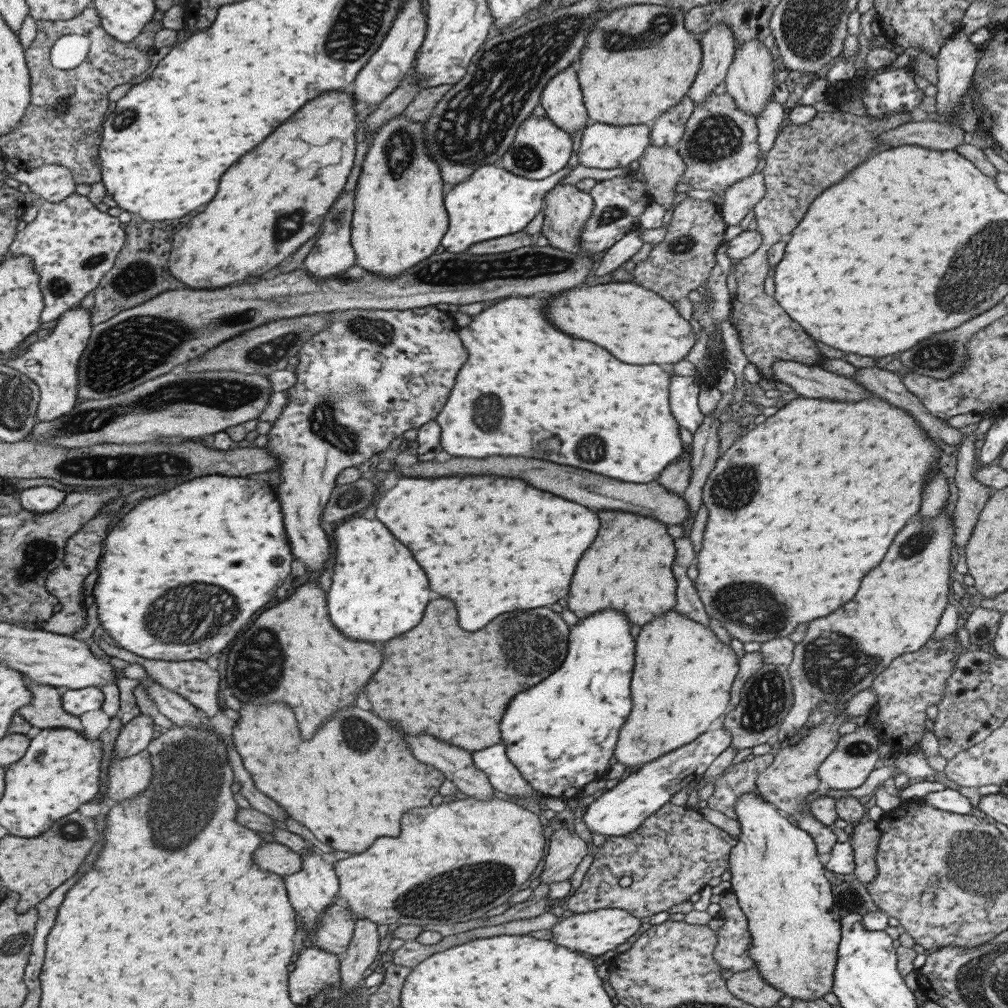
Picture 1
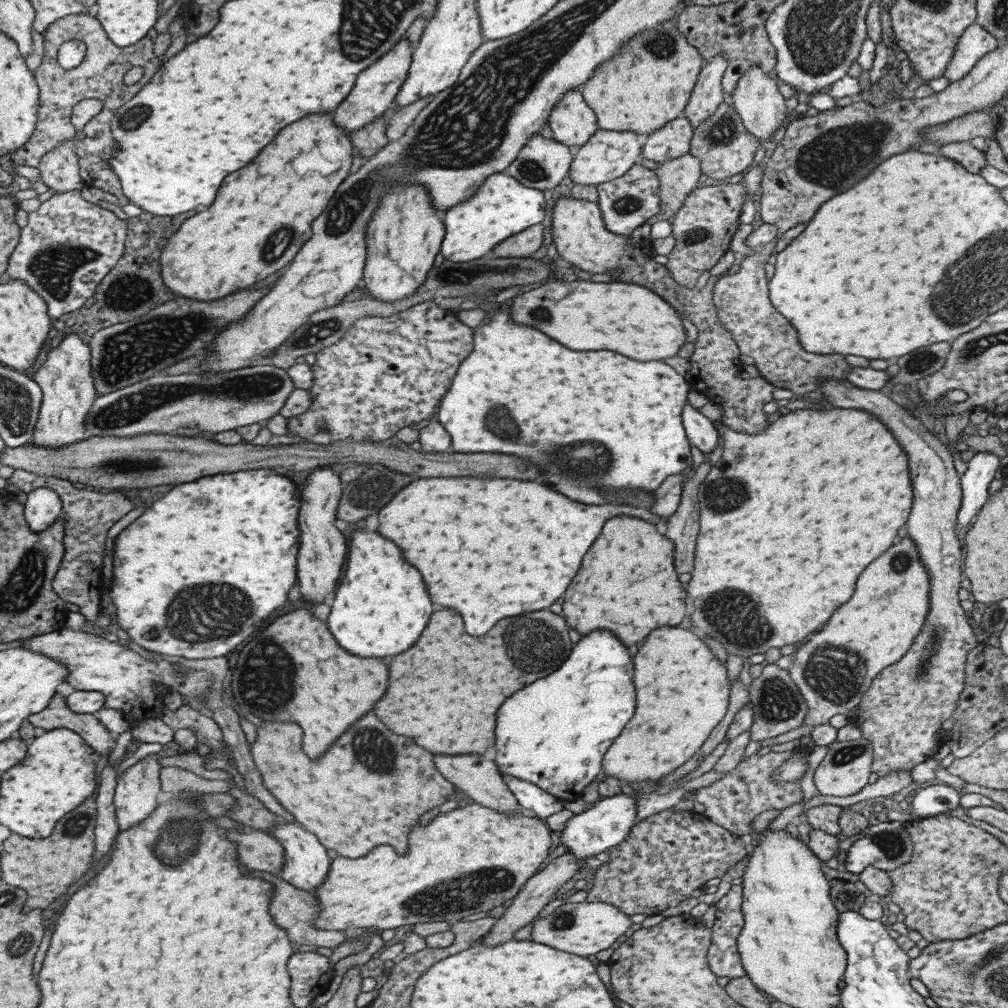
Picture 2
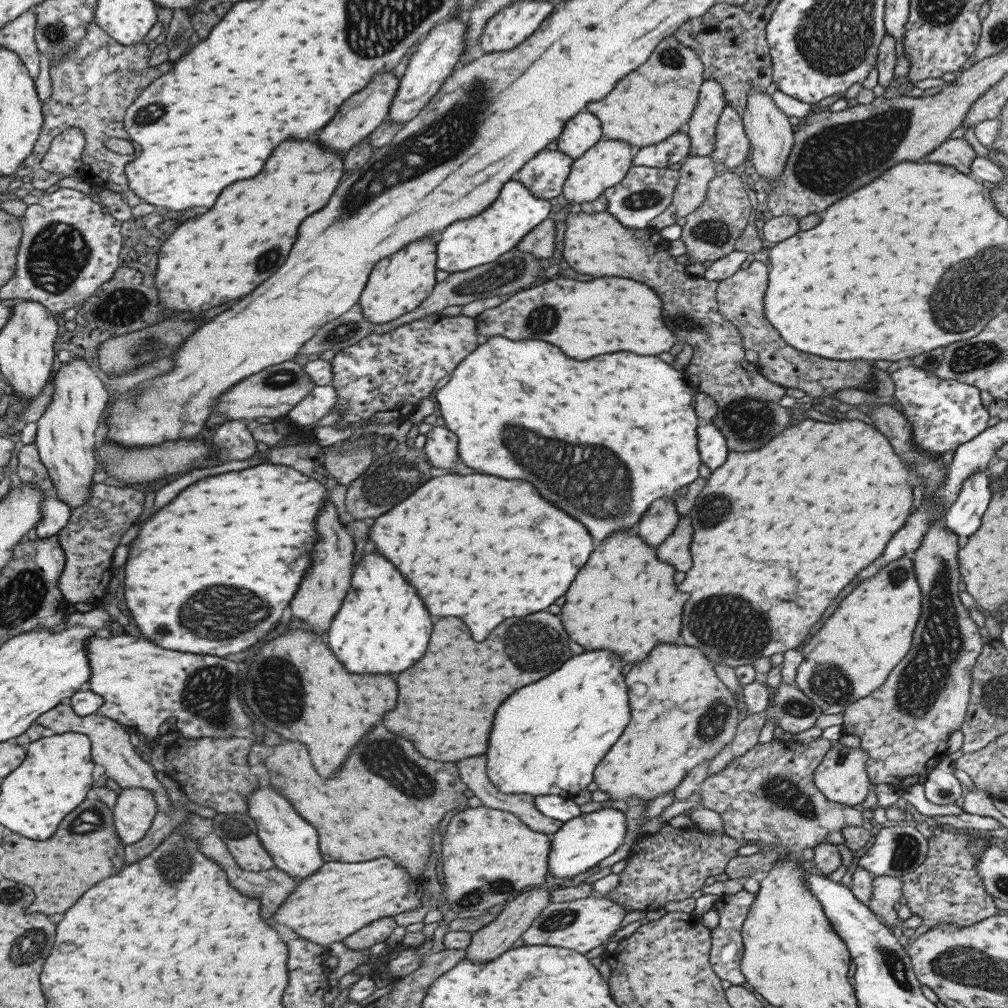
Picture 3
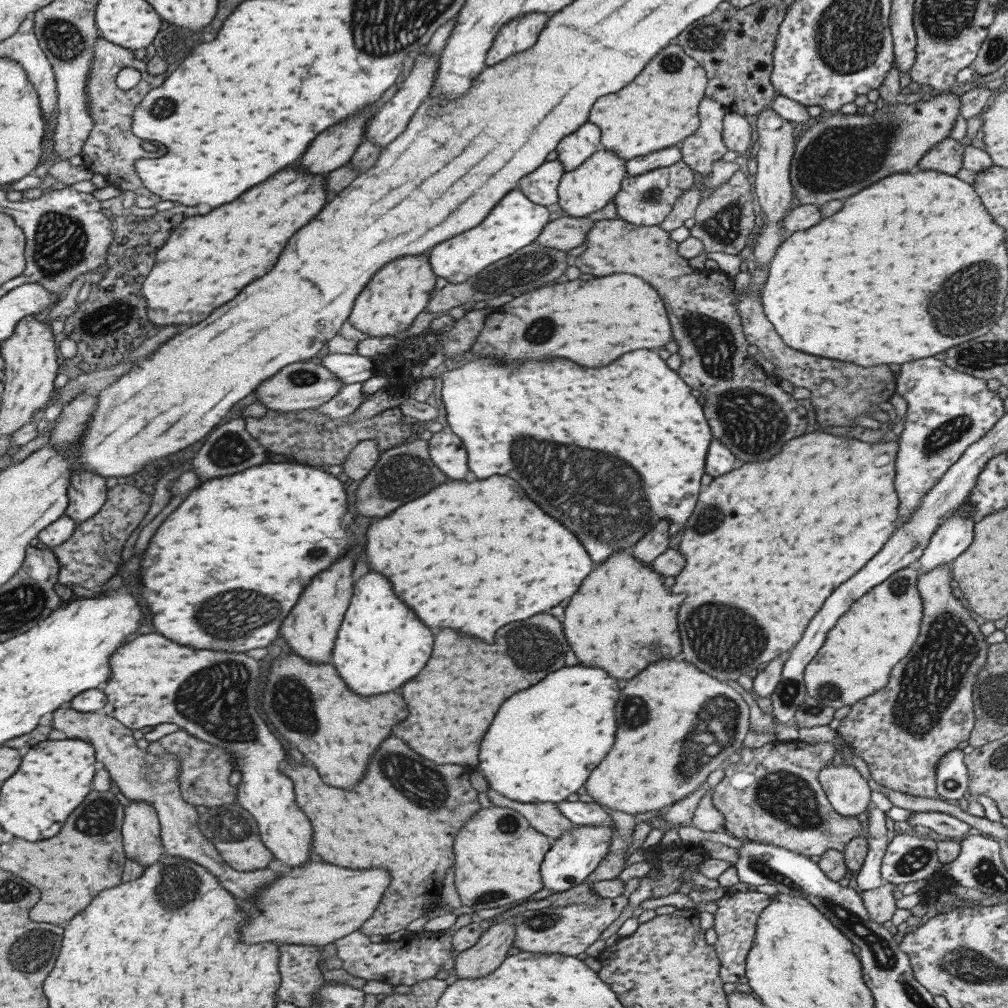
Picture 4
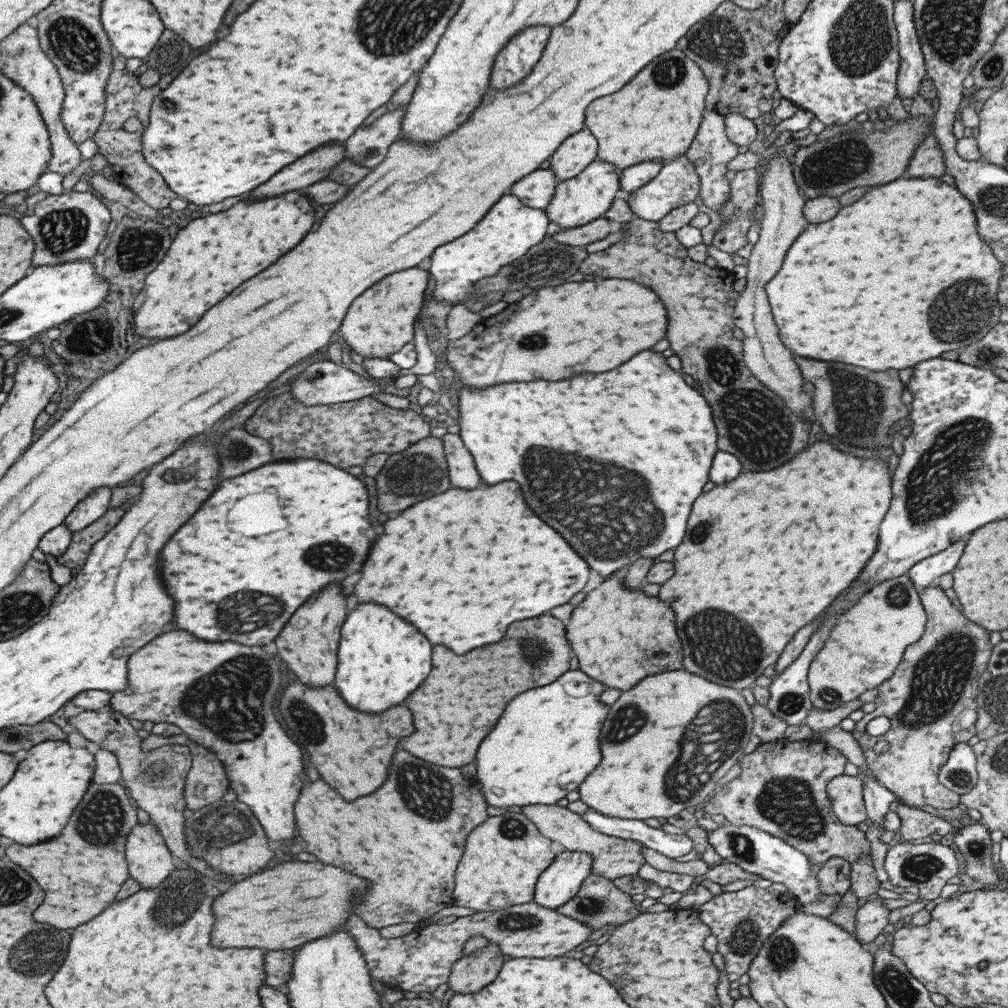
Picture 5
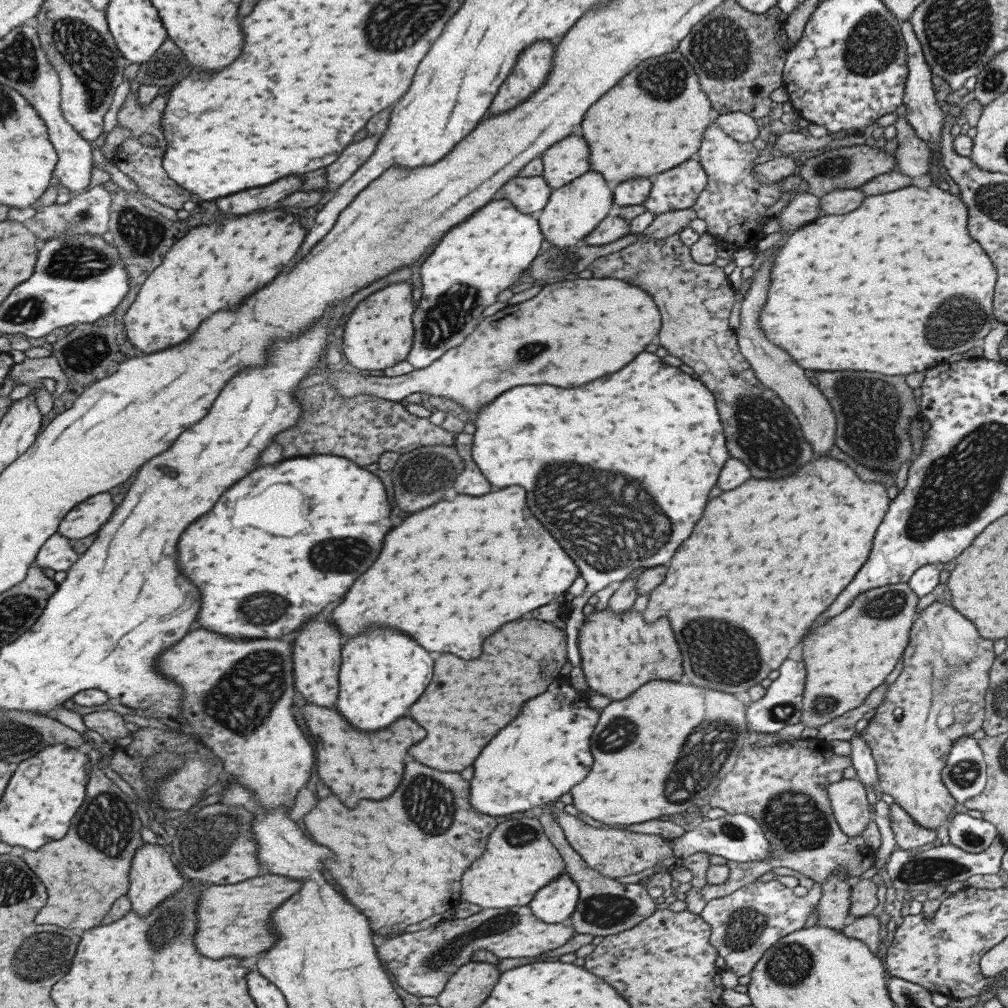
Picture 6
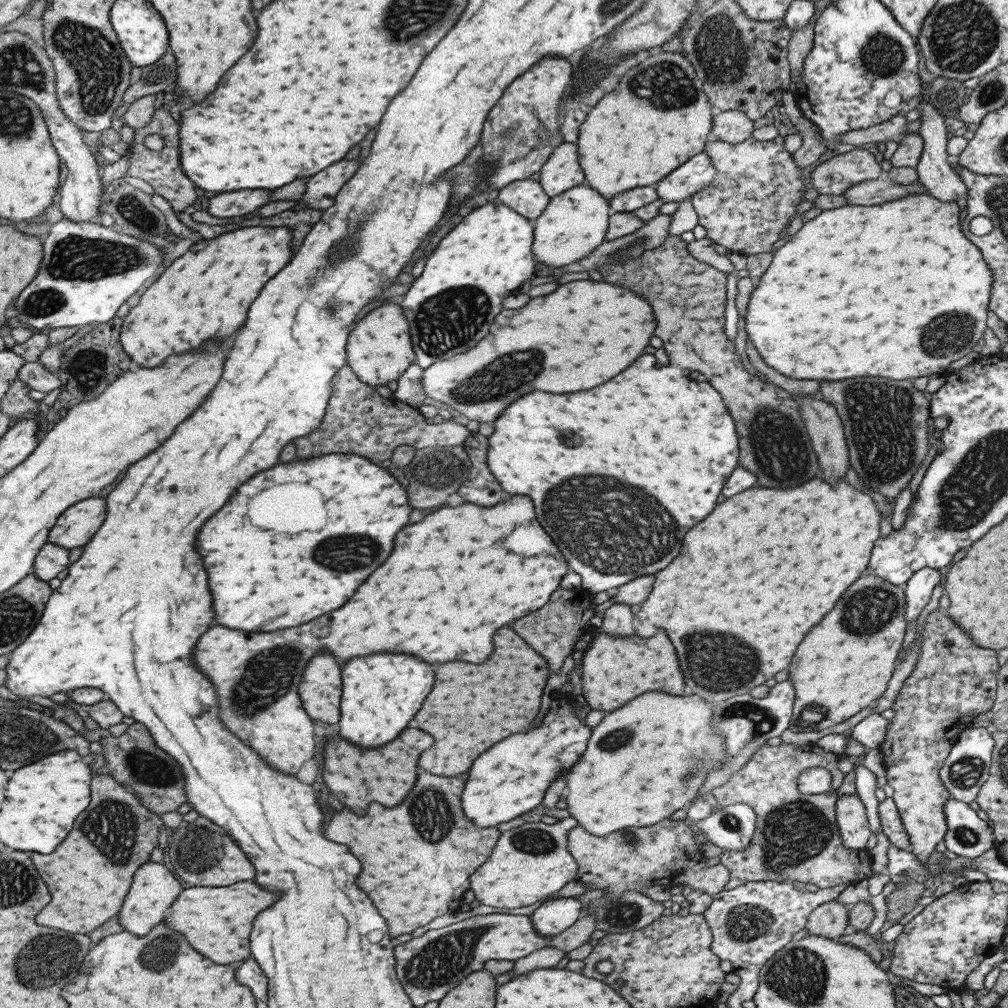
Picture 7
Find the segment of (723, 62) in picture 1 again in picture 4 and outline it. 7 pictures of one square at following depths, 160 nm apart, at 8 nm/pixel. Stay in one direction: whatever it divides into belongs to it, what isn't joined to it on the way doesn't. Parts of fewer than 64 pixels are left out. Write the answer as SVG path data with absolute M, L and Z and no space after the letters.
M704 96L698 106L698 127L679 143L680 160L701 177L710 171L711 163L727 151L721 136L724 113L716 100Z

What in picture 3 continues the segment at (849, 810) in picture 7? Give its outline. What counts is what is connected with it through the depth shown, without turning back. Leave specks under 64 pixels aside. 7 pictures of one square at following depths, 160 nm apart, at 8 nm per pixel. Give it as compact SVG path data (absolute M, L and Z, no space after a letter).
M832 741L829 750L825 752L821 763L812 774L815 788L831 802L846 804L850 807L860 804L871 783L865 770L865 761L867 761L867 754L860 747L850 748L838 741Z

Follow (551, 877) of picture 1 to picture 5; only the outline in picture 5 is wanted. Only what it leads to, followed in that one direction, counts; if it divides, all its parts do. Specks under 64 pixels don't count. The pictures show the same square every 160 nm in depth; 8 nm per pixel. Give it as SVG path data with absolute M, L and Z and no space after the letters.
M489 942L483 948L458 959L451 965L450 975L446 980L448 988L455 993L475 992L487 986L503 964L500 948Z

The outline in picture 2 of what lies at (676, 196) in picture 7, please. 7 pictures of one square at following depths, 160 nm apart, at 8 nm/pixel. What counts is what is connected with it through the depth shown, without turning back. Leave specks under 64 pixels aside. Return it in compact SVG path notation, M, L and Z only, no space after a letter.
M639 162L629 167L625 174L598 184L596 193L596 204L601 211L603 227L613 234L628 236L659 212L657 177L653 170L643 167Z

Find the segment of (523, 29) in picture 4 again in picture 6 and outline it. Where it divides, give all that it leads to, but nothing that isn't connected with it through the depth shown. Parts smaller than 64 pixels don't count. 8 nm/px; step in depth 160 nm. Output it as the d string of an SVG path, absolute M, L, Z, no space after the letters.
M541 40L529 44L523 52L519 52L519 58L515 60L517 64L501 82L497 94L491 100L489 114L503 112L513 104L519 104L521 100L525 100L525 96L541 86L550 71L553 48L551 42Z

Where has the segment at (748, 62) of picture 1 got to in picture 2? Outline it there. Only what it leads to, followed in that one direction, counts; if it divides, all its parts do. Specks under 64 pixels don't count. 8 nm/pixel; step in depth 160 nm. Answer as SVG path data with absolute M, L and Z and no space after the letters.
M751 65L737 79L732 89L731 98L733 102L731 106L739 115L741 122L744 124L745 130L750 132L759 141L771 141L770 138L773 131L786 123L787 118L791 117L787 111L790 105L787 104L781 93L778 91L776 82L769 78L767 73L761 70L759 65Z

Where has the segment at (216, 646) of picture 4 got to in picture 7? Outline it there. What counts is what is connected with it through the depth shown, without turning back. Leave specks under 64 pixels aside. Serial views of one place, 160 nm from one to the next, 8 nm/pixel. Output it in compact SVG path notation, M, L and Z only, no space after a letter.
M355 452L329 453L321 458L309 458L303 462L287 462L287 464L273 466L265 472L257 472L253 478L249 478L245 484L241 484L233 492L233 496L229 496L229 500L225 502L225 506L219 512L215 512L209 520L205 520L205 524L199 528L197 538L195 538L195 550L203 560L203 568L207 572L207 580L209 580L215 622L219 626L225 626L231 630L273 632L273 630L305 624L321 614L327 614L327 612L339 608L355 592L355 588L369 576L369 572L373 572L373 568L377 568L381 564L381 560L385 560L385 556L389 556L391 544L393 544L391 538L395 536L397 530L401 530L405 524L409 524L409 512L411 512L411 508L407 504L407 494L395 482L395 478L391 478L383 468L377 466L377 463L372 463L369 459L365 460Z

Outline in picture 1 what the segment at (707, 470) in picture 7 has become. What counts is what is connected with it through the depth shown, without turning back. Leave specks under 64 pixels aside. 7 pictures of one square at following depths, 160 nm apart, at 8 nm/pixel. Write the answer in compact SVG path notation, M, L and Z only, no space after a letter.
M507 298L507 300L500 300L497 304L482 309L477 316L473 315L471 317L469 324L458 327L456 331L461 342L463 342L463 347L465 347L467 362L463 363L463 368L459 370L459 374L456 374L457 378L454 378L454 385L442 409L434 418L434 421L440 426L439 442L441 448L449 456L467 456L467 458L501 456L501 454L503 456L537 458L537 460L547 460L547 462L557 462L557 464L589 470L589 472L595 472L595 474L599 472L607 478L617 478L617 480L623 480L623 482L643 484L657 480L657 476L663 468L670 462L677 460L676 458L682 453L681 446L683 445L679 435L677 435L678 424L668 407L668 378L665 372L669 372L669 368L661 370L655 364L649 364L649 366L621 364L619 360L615 360L603 348L599 348L591 342L585 342L585 340L575 340L575 338L559 332L543 316L547 302L549 302L549 298Z

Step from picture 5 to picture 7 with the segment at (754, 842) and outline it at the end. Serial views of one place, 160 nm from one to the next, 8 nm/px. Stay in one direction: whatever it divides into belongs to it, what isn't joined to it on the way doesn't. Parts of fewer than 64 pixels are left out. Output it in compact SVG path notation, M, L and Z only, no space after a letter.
M742 802L724 806L707 818L693 823L702 842L711 842L724 852L743 850L750 845L756 816L753 809Z

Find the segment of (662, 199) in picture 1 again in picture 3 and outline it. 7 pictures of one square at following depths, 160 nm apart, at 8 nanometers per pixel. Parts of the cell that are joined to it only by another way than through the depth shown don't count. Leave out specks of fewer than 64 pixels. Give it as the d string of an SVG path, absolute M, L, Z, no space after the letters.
M709 156L689 157L681 162L672 201L664 212L655 216L649 228L659 230L675 224L677 218L685 218L704 201L707 185L715 177L714 162Z

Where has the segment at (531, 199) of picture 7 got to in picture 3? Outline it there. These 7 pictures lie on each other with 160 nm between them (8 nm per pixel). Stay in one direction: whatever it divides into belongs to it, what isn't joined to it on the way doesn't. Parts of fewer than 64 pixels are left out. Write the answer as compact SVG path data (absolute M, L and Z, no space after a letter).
M543 149L535 153L513 176L536 197L549 200L562 193L572 158L561 151Z

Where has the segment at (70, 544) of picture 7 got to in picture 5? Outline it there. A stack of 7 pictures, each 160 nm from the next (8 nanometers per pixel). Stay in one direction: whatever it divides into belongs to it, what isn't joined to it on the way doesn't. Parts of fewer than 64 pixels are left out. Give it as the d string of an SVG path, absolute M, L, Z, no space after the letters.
M97 488L91 491L73 512L68 512L69 520L64 520L64 525L71 531L81 530L105 512L105 506L109 506L109 488Z

